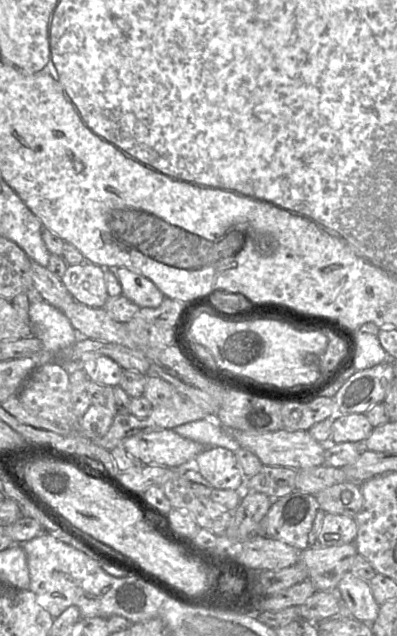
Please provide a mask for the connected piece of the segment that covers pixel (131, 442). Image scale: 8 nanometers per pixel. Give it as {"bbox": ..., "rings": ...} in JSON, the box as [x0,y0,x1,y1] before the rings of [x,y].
{"bbox":[121,429,206,468],"rings":[[[172,429],[137,433],[126,437],[121,446],[141,464],[166,468],[185,467],[206,448]]]}

